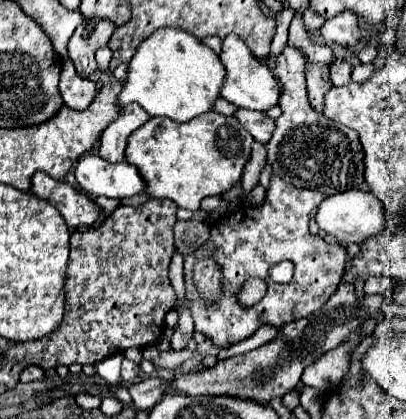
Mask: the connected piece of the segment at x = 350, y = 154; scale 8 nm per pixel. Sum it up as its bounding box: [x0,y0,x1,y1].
[267,47,365,195]

